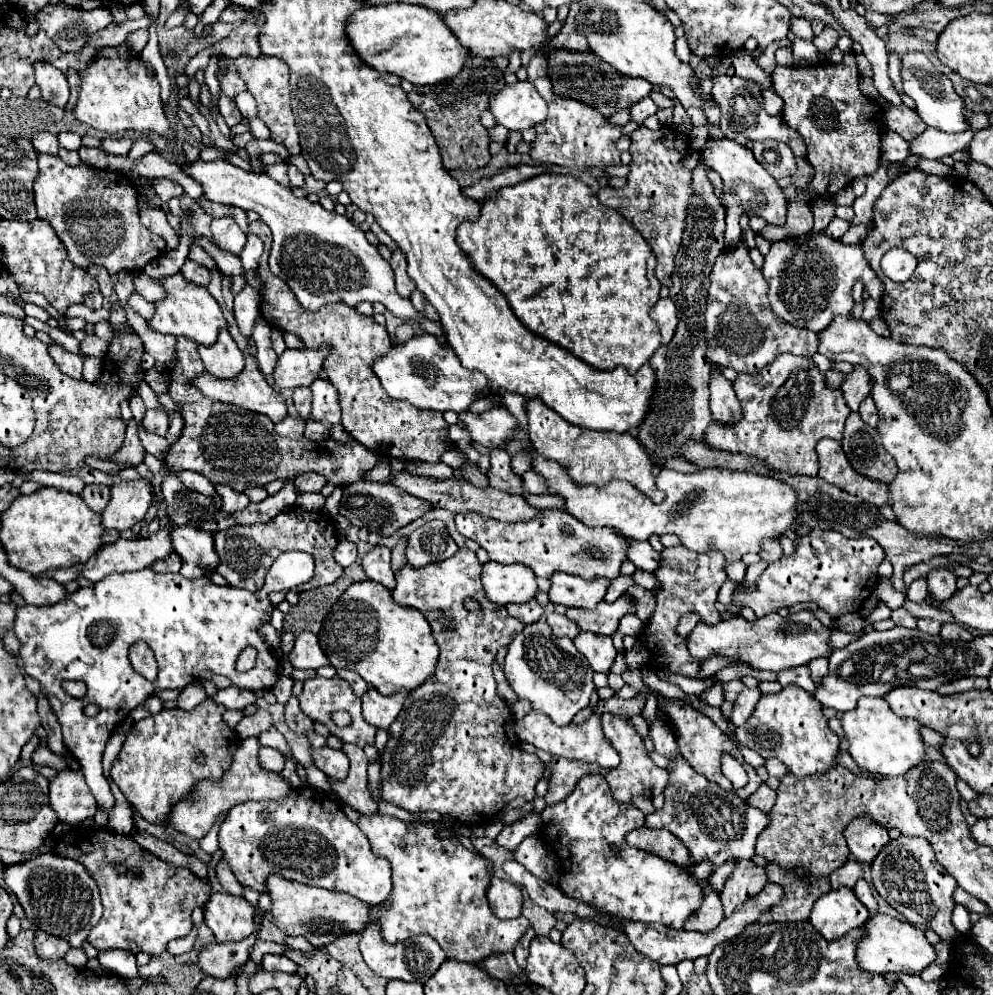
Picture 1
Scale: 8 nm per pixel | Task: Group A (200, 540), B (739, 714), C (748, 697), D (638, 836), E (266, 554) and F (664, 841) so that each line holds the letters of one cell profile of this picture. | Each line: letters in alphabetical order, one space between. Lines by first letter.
A
B C
D F
E

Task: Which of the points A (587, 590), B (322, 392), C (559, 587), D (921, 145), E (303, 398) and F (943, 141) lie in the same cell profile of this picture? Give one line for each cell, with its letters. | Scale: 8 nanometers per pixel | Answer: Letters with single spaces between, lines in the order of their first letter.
A C
B
D F
E

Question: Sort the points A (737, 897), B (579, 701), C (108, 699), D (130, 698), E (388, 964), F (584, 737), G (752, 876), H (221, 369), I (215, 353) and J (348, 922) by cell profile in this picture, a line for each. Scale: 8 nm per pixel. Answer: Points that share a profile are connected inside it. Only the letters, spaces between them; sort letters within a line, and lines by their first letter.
A G
B
C D
E
F
H I
J

